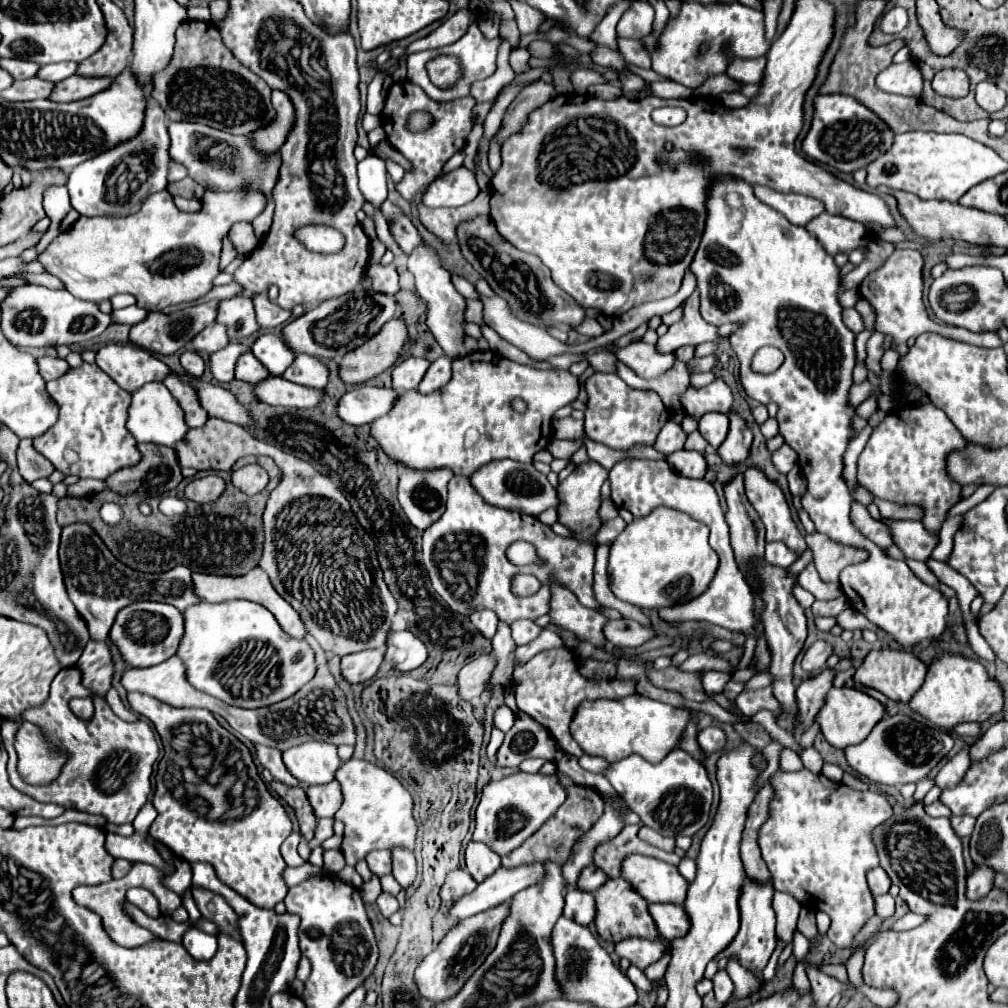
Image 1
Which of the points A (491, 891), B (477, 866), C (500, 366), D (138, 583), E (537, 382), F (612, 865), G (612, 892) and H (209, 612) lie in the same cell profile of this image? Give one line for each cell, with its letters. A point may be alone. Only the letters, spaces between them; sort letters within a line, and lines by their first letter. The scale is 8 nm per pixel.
A
B
C E
D
F
G
H

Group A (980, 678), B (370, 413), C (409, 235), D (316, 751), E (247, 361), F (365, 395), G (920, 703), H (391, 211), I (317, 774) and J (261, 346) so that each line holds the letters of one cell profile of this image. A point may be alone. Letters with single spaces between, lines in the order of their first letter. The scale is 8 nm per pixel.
A G
B F
C H
D I
E
J

